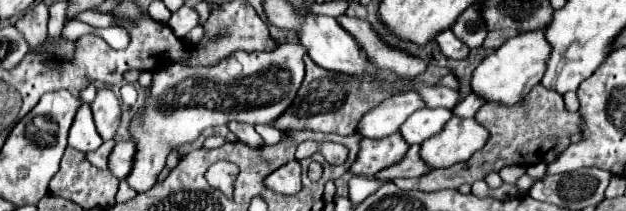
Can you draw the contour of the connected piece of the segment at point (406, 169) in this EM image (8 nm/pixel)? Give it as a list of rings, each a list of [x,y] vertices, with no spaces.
[[[409,146],[407,154],[403,156],[403,162],[389,166],[387,170],[381,170],[377,174],[377,178],[383,180],[393,180],[393,178],[417,178],[427,174],[429,168],[423,164],[423,160],[419,158],[419,146]]]

